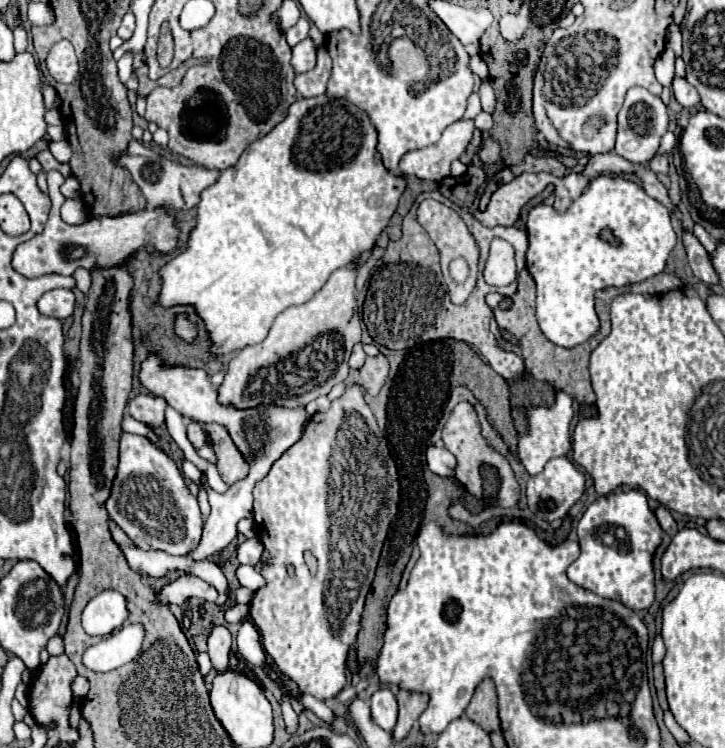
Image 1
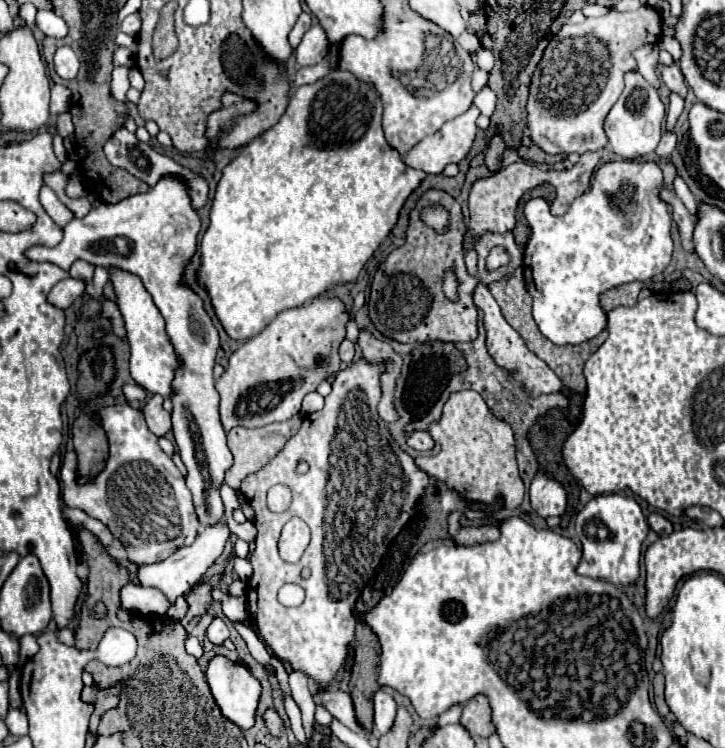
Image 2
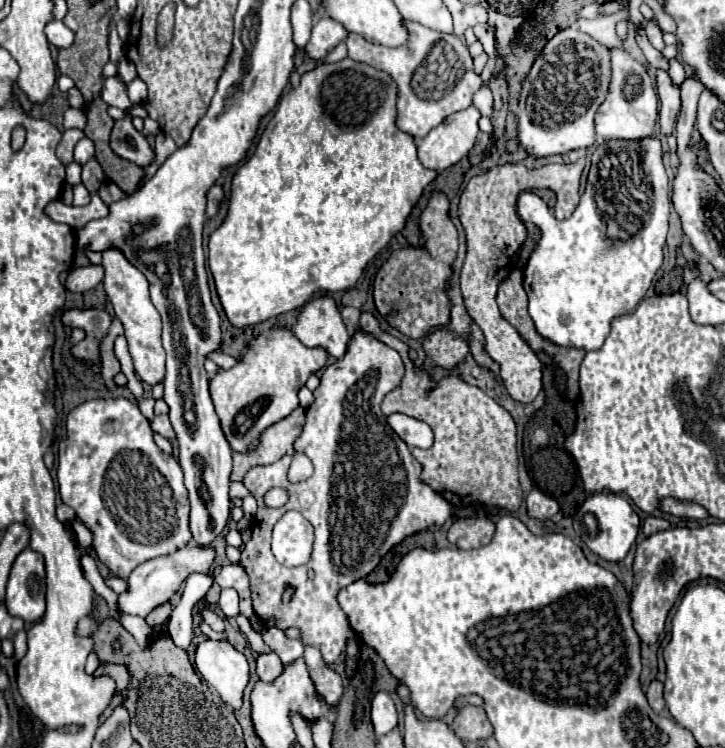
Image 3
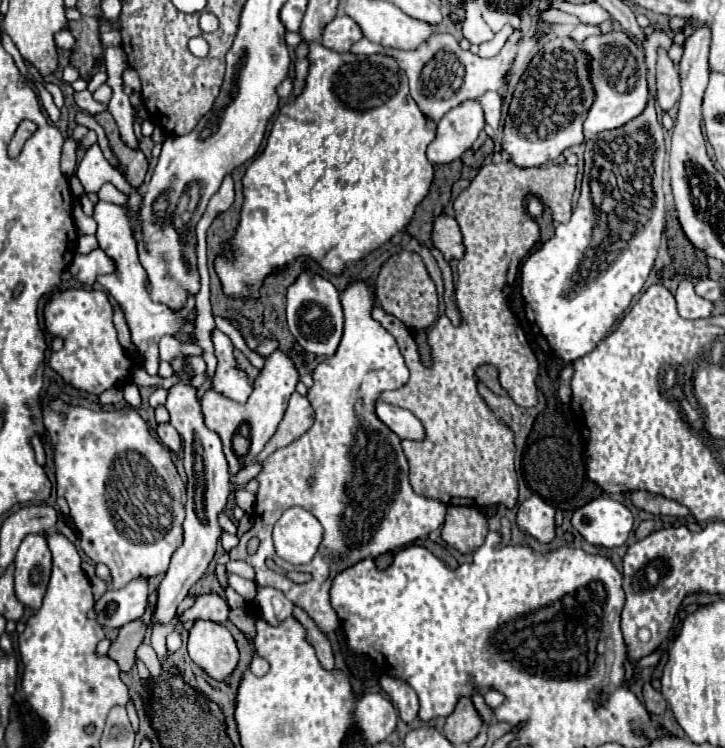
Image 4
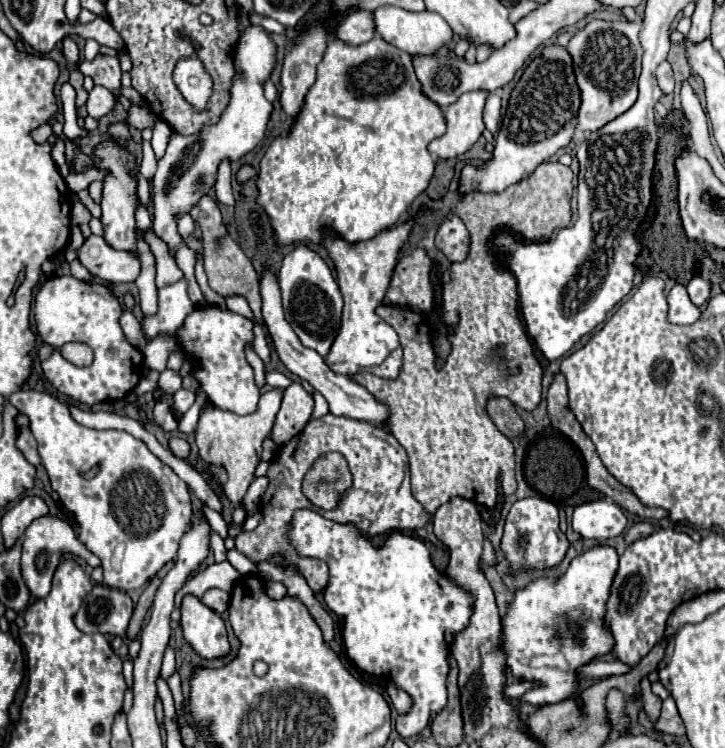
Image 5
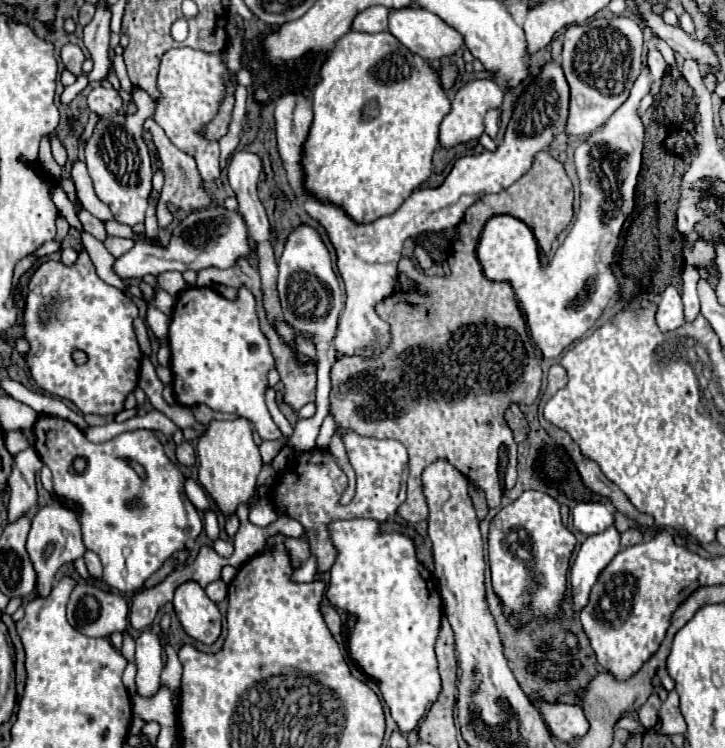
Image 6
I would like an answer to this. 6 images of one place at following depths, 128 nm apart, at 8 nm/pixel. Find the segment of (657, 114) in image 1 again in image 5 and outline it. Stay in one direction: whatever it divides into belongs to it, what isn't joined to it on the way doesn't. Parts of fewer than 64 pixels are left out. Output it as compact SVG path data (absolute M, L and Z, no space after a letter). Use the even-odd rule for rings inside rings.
M592 20L584 28L580 28L568 42L566 50L572 56L572 68L582 98L576 124L578 130L584 132L600 130L604 124L626 112L636 102L642 60L638 32L640 32L638 22Z

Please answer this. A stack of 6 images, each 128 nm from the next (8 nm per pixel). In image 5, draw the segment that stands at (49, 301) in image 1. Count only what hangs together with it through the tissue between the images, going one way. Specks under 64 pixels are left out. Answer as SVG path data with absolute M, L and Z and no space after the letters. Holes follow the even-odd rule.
M94 234L86 238L78 252L66 252L68 262L74 258L78 258L90 270L90 274L106 282L134 282L140 274L140 256L136 256L136 252L120 252L108 248L108 244L104 244L104 240Z

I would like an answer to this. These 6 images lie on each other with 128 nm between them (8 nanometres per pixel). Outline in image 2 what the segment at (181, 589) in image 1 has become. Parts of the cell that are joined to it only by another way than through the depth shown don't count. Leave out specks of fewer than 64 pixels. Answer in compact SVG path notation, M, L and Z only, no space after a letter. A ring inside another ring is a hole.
M126 584L120 590L120 602L124 608L144 616L162 616L170 608L170 602L156 588L144 588L140 584ZM214 590L214 598L224 604L224 612L232 622L234 620L244 622L248 618L248 608L246 608L246 598L244 596L232 598L232 596L224 596L220 590Z

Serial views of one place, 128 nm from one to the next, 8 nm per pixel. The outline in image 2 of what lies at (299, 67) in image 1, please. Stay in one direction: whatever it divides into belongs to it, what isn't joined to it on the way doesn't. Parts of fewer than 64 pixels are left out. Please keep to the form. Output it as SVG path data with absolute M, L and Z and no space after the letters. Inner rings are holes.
M314 24L304 34L304 38L302 38L300 46L296 48L294 56L296 56L300 66L314 66L314 64L322 62L328 48L330 48L330 44L328 44L328 36L326 36L324 28L320 28L320 24Z

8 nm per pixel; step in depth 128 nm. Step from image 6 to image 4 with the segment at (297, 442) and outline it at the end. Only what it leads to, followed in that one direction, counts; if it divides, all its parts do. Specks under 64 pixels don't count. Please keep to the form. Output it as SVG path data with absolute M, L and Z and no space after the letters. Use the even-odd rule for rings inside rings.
M306 268L302 270L304 272L298 274L298 278L288 286L286 292L286 318L290 334L308 352L316 356L332 356L342 338L342 324L344 324L338 290L324 276L316 272L306 272Z

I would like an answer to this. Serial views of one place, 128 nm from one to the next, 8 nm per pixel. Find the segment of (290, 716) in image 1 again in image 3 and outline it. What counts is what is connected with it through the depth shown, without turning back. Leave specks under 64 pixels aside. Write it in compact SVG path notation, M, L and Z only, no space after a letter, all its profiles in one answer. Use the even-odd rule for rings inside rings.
M222 588L222 594L220 594L220 610L228 618L234 618L238 614L238 594L236 594L236 590Z

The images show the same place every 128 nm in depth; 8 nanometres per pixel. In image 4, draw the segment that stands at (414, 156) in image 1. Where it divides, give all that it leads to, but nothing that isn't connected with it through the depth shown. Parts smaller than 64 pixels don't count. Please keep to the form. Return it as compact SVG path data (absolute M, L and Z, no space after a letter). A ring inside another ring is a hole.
M466 100L442 116L436 126L436 138L428 144L432 164L448 164L460 158L476 142L484 128L484 112L478 100Z

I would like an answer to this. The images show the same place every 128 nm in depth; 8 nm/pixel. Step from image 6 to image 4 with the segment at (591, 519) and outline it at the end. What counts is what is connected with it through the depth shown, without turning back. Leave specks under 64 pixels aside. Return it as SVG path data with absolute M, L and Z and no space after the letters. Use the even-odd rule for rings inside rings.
M602 494L572 514L572 526L596 546L622 546L632 530L632 512L609 494Z

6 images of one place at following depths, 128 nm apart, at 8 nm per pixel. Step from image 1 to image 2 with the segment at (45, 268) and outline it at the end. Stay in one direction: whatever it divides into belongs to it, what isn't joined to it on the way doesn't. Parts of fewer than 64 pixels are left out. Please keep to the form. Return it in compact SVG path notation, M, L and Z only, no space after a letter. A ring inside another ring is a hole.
M162 176L154 188L150 188L144 194L136 194L130 198L124 198L116 204L100 204L96 210L83 218L74 218L64 226L64 238L58 246L46 248L46 246L34 246L26 250L26 256L36 262L52 262L60 266L62 270L68 270L74 260L84 258L86 262L94 266L116 266L126 272L132 272L142 278L146 290L152 294L154 304L158 306L160 314L166 320L166 334L174 346L174 352L180 360L180 372L176 372L176 380L172 380L172 388L176 388L176 396L170 396L172 400L172 432L176 438L176 446L180 450L182 462L188 470L186 486L192 492L194 508L198 514L198 522L202 528L208 524L218 524L220 518L224 518L224 502L220 498L220 486L224 484L224 474L232 466L232 452L226 444L226 432L220 424L218 414L218 392L214 388L212 368L216 362L216 352L220 348L220 336L216 326L212 324L212 318L208 316L204 308L204 300L190 290L184 284L184 270L198 248L198 232L200 232L200 216L192 208L192 198L188 192L188 182L178 176ZM186 414L192 414L196 426L190 426L186 420Z

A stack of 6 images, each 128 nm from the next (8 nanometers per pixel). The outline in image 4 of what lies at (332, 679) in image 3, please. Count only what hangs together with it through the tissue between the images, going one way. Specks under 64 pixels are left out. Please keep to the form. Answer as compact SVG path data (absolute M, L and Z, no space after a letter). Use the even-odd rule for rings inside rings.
M294 606L294 616L304 624L306 632L308 632L308 642L316 648L316 654L318 654L318 660L322 662L322 666L328 670L334 668L334 654L332 654L328 636L324 636L324 632L320 632L320 628L316 628L316 622L300 606Z

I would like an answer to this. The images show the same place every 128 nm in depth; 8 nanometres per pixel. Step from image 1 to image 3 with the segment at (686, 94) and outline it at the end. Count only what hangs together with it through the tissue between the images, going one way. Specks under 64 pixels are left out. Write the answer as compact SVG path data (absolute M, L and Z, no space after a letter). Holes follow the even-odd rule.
M636 28L636 30L634 30L634 38L636 38L640 50L644 52L646 60L648 60L654 68L664 68L664 70L668 70L668 60L650 44L650 40L648 40L648 36L646 36L646 32L644 32L644 28Z

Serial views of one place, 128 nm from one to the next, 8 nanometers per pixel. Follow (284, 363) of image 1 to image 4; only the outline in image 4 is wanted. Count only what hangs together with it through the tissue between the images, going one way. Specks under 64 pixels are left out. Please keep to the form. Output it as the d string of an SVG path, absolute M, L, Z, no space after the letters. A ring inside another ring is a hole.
M274 350L268 358L266 358L266 366L260 372L260 376L254 380L254 392L248 398L246 404L236 404L224 396L220 396L214 390L208 390L202 398L202 412L204 412L204 424L208 424L208 428L212 428L212 432L216 432L224 444L224 454L230 466L230 474L236 476L244 464L252 464L252 460L262 452L264 444L272 438L272 434L276 432L286 406L288 406L288 398L294 392L298 382L298 372L294 368L294 362L290 358L290 354Z

